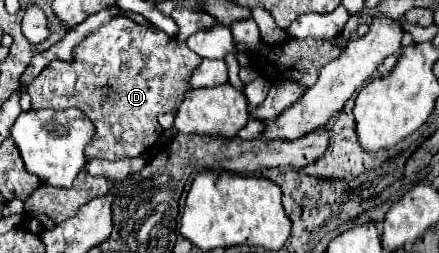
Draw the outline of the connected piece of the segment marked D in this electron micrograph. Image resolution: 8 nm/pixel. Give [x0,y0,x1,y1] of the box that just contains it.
[27,17,201,159]

